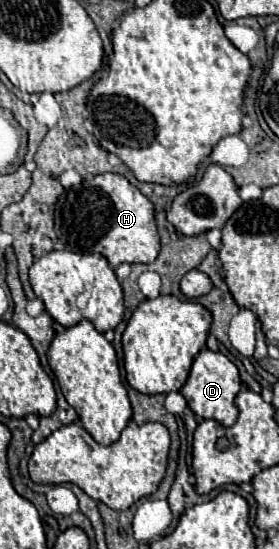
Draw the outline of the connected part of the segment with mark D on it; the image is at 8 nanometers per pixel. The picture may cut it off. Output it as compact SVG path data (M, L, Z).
M201 349L191 365L191 373L181 389L181 395L187 399L189 409L201 417L201 419L213 419L219 421L225 427L231 427L237 421L237 407L235 407L235 395L241 389L239 369L223 355L213 353L209 349Z

